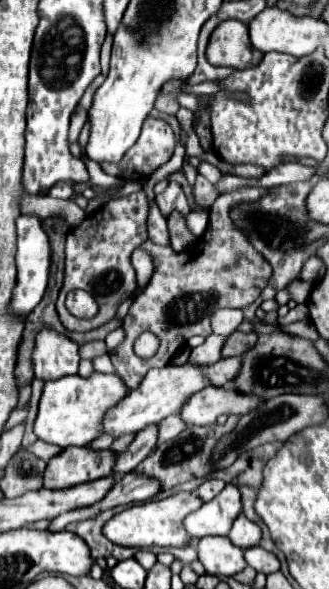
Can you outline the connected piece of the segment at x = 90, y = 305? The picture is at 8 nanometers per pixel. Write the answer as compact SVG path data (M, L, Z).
M83 289L69 291L65 307L75 317L95 317L97 311L99 311L97 301L93 299L93 295L87 293L87 291L83 291Z

